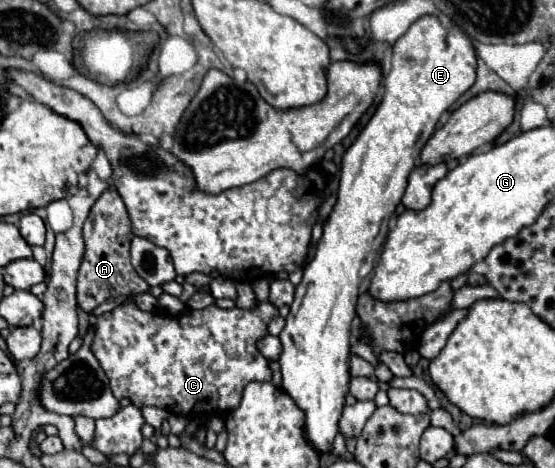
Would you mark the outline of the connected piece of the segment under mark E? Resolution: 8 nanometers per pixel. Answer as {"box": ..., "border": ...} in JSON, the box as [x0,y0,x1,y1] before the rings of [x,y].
{"box":[279,16,477,452],"border":[[[421,16],[393,46],[393,66],[385,76],[385,94],[359,138],[347,148],[341,164],[339,198],[323,226],[323,236],[317,244],[313,262],[309,262],[301,284],[295,288],[295,300],[291,312],[285,318],[287,324],[279,334],[283,347],[279,357],[282,374],[281,387],[305,414],[303,436],[319,452],[329,452],[339,432],[339,418],[345,408],[345,396],[349,392],[349,358],[351,358],[351,322],[355,318],[355,306],[359,286],[365,276],[371,274],[379,250],[389,232],[389,222],[407,186],[407,176],[413,170],[425,142],[435,132],[439,116],[475,82],[477,56],[471,38],[463,30],[445,30],[437,16]]]}

